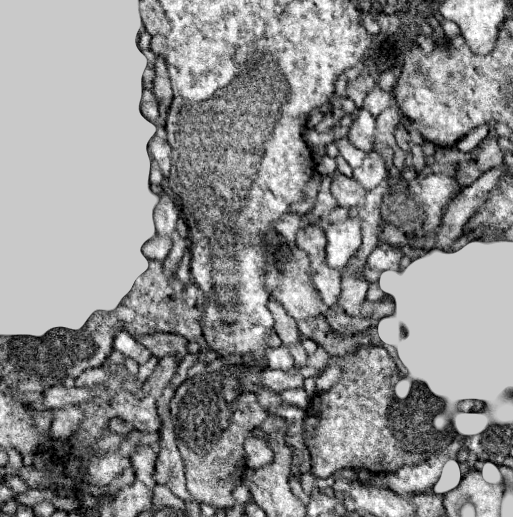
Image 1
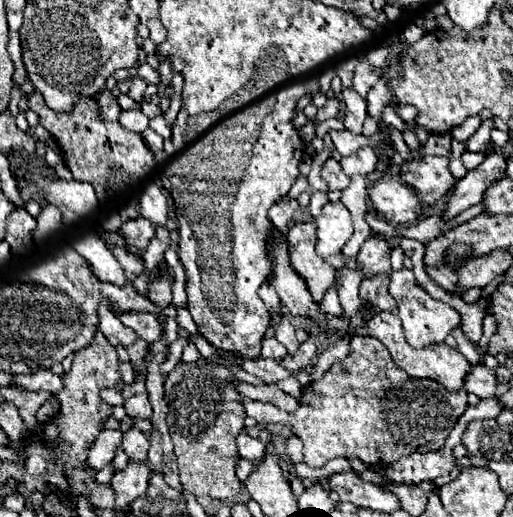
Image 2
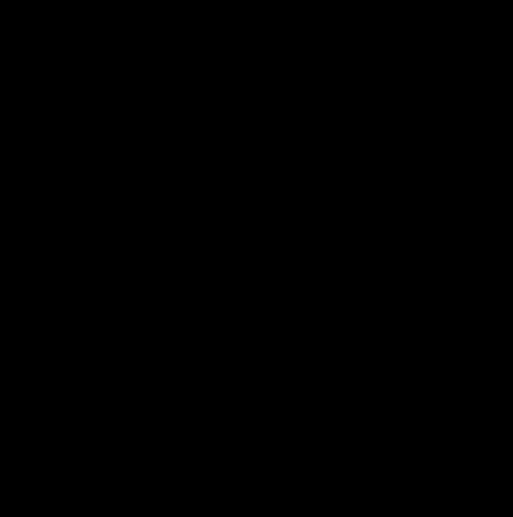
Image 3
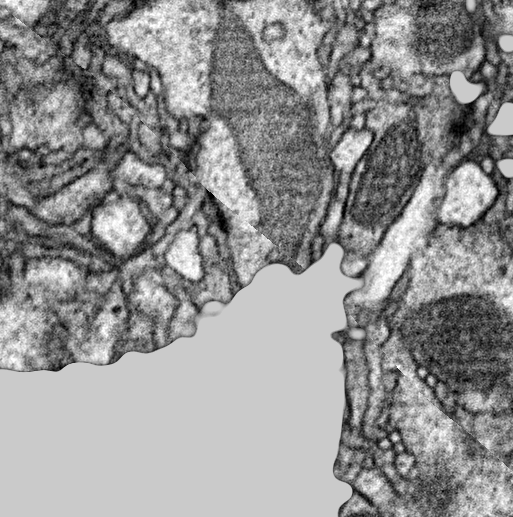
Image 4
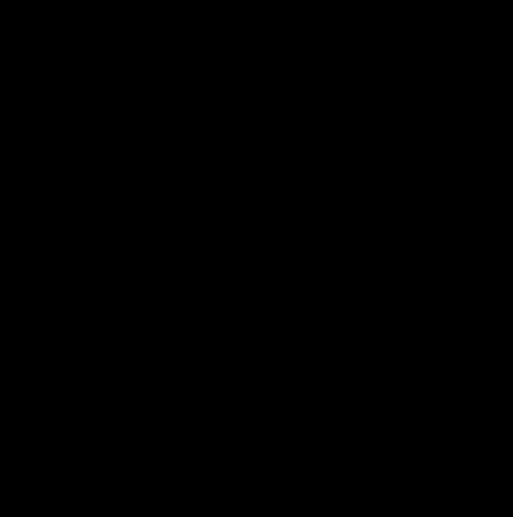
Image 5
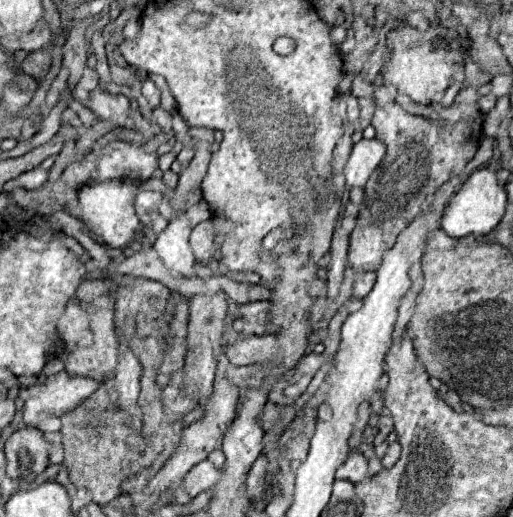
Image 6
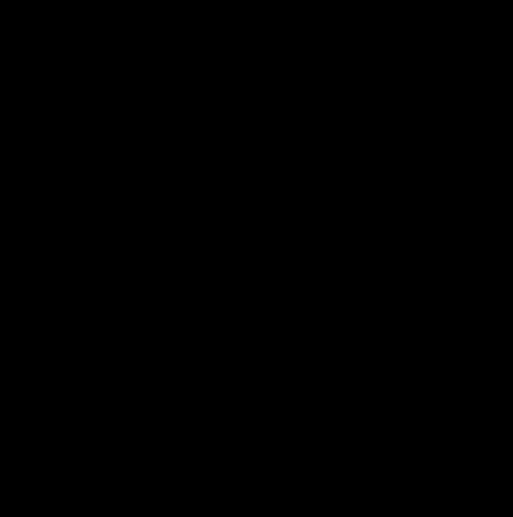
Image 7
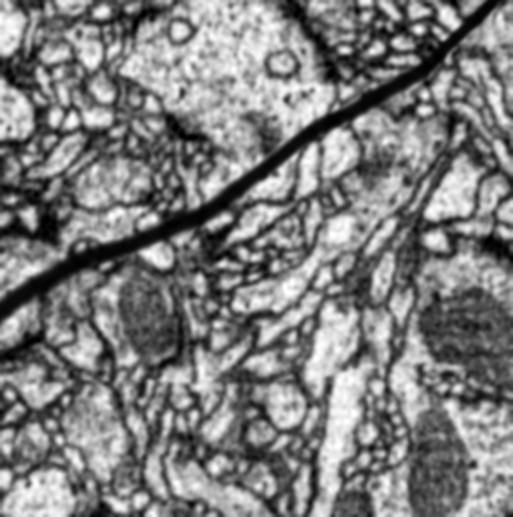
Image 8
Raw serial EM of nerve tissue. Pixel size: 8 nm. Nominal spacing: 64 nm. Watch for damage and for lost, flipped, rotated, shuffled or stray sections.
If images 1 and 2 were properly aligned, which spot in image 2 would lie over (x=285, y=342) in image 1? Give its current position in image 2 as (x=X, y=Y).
(x=278, y=331)

